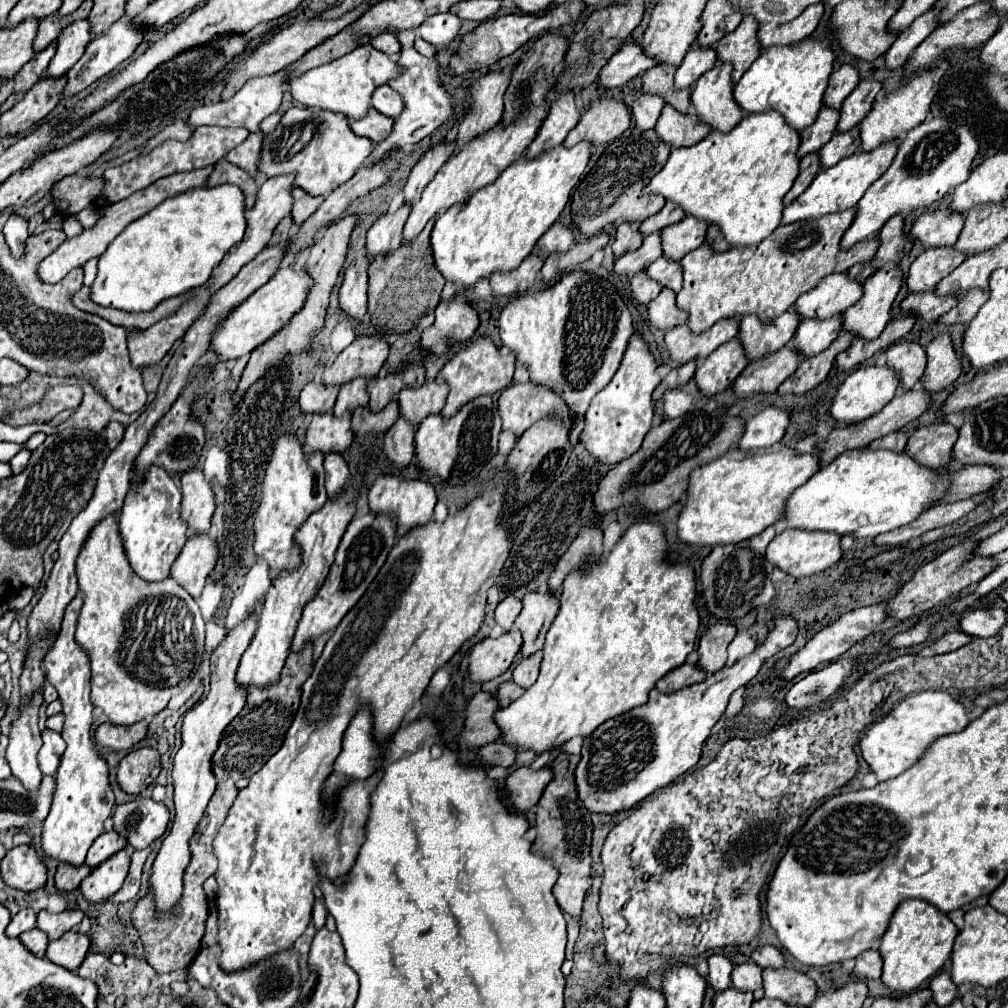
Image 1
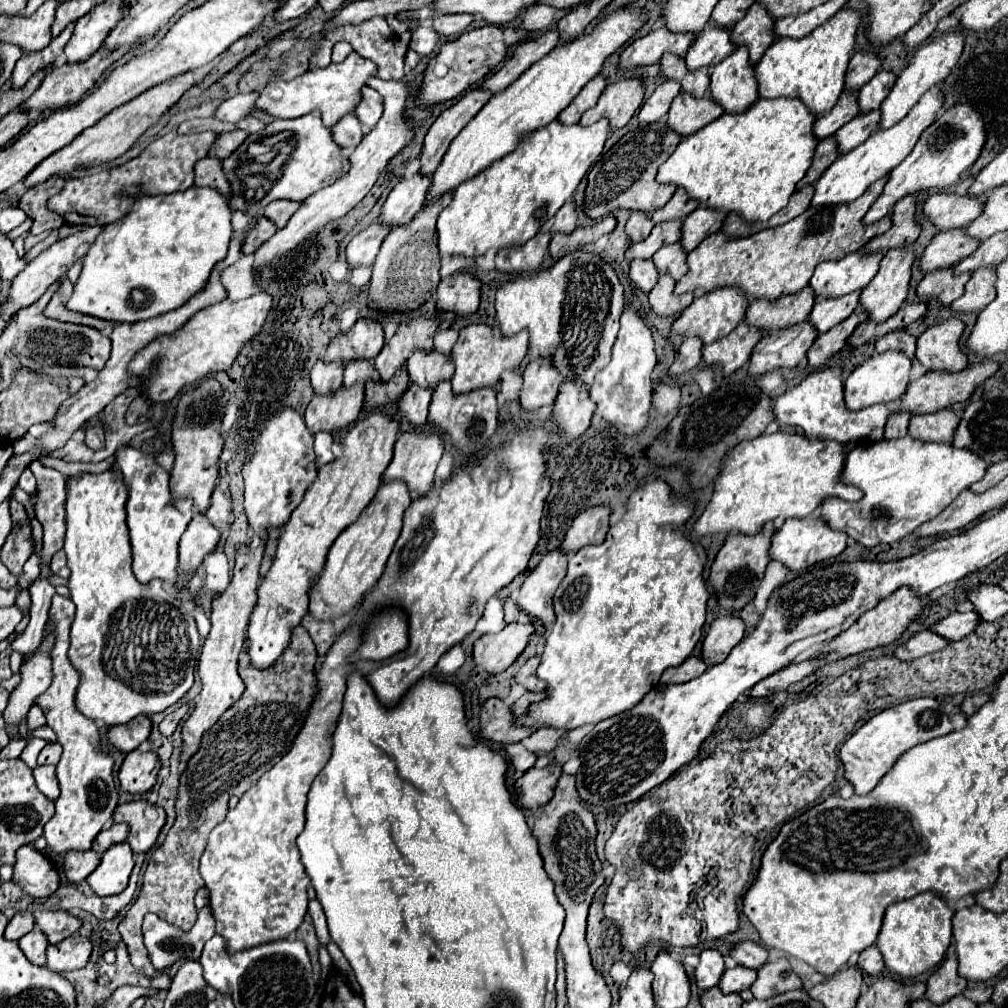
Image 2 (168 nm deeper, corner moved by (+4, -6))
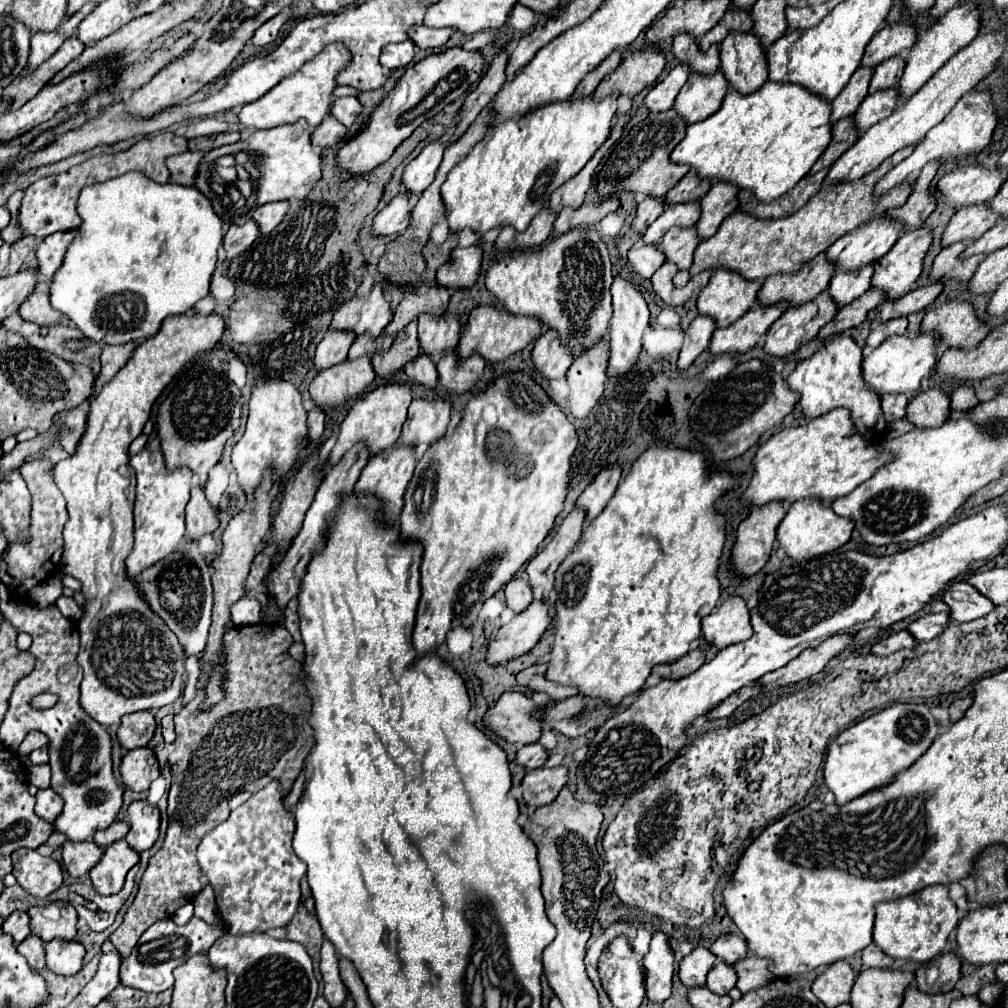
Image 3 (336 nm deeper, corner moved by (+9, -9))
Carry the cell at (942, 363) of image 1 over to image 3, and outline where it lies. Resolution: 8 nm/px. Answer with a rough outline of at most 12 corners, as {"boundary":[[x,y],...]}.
{"boundary":[[968,302],[926,312],[942,348],[976,348],[990,328]]}

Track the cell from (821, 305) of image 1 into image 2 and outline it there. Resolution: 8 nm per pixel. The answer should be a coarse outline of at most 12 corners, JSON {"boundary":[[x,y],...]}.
{"boundary":[[859,249],[815,267],[817,299],[861,291],[883,253]]}

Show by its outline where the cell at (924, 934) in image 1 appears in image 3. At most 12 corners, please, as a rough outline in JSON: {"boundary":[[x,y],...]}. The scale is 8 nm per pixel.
{"boundary":[[948,886],[876,906],[874,944],[930,962],[958,926]]}

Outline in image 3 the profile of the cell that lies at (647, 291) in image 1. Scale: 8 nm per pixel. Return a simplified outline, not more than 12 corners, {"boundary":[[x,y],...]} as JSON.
{"boundary":[[634,246],[628,262],[636,274],[650,280],[664,264],[656,246]]}

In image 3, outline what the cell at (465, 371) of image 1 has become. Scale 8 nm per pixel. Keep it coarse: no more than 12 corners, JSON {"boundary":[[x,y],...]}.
{"boundary":[[478,306],[456,348],[504,362],[542,332],[528,316]]}

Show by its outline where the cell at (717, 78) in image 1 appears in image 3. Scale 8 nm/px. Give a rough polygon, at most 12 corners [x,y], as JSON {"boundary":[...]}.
{"boundary":[[732,32],[720,70],[740,94],[760,90],[768,70],[758,38]]}

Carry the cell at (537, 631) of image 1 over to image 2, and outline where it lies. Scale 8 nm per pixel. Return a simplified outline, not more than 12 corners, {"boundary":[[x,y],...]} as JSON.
{"boundary":[[549,551],[519,589],[517,603],[549,631],[553,593],[567,555]]}

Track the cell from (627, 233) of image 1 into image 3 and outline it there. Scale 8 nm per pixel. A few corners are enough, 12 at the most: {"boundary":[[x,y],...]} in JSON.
{"boundary":[[638,196],[632,230],[642,234],[664,210],[664,198]]}

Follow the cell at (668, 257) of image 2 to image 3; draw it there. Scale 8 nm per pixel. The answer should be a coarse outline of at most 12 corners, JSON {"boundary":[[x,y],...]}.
{"boundary":[[694,226],[672,228],[658,250],[678,270],[692,264],[700,244]]}

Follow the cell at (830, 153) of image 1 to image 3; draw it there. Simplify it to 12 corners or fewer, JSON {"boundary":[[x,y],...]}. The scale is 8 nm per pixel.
{"boundary":[[896,88],[864,98],[854,114],[858,134],[884,120],[898,104]]}

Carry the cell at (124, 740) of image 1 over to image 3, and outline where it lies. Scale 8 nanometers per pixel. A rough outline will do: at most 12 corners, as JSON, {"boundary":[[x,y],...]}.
{"boundary":[[150,712],[124,716],[116,738],[122,748],[146,746],[156,730]]}

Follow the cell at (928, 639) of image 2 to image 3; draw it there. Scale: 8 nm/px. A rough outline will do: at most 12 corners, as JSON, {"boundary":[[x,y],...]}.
{"boundary":[[908,630],[890,634],[874,644],[872,654],[888,656],[914,648],[916,638]]}

